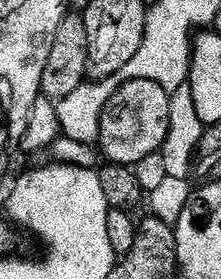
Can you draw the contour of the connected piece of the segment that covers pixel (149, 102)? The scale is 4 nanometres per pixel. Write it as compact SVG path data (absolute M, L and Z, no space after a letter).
M135 79L123 83L123 87L119 87L119 91L115 91L115 95L111 95L111 99L101 116L101 130L97 136L97 141L99 146L101 145L101 153L105 156L104 160L115 165L132 167L139 163L139 159L147 159L147 155L160 153L161 144L167 139L167 131L169 130L170 96L171 94L161 86L160 81Z

